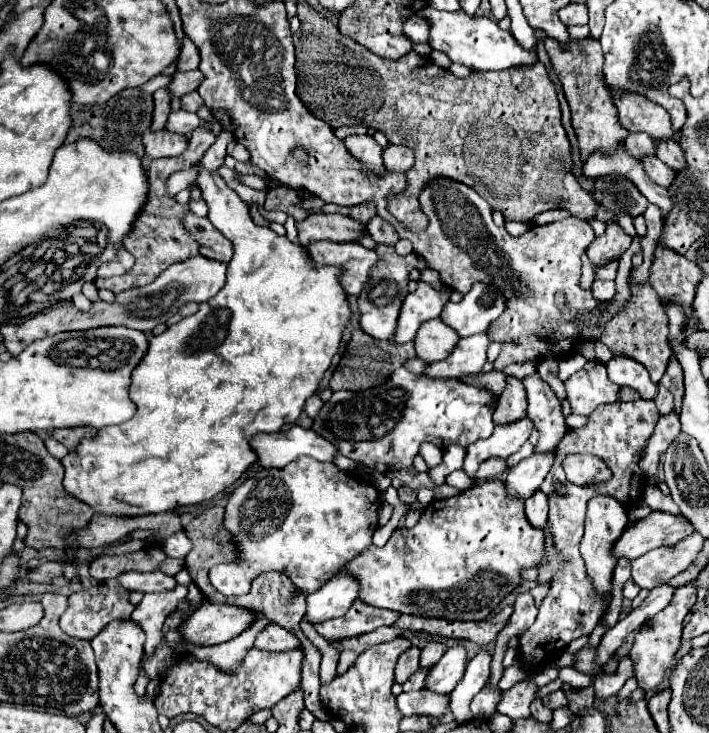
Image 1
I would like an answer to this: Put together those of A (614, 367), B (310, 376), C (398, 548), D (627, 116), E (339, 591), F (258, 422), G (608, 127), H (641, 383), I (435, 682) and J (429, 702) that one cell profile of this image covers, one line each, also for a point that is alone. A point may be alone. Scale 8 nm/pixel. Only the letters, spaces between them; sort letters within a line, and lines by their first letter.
A H
B F
C
D
E
G
I
J

